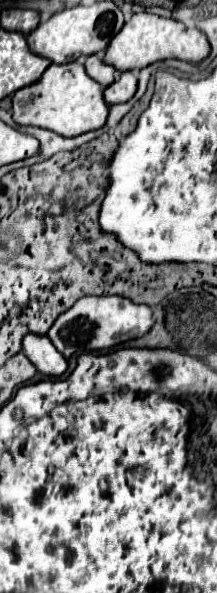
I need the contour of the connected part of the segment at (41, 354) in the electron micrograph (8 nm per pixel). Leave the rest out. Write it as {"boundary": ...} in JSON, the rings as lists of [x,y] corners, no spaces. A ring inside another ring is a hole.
{"boundary":[[[26,335],[22,341],[22,349],[24,355],[36,365],[36,369],[44,375],[52,375],[52,377],[60,377],[66,373],[68,369],[68,361],[64,355],[60,355],[56,351],[56,347],[52,345],[52,341],[48,337],[40,337],[40,335]]]}

